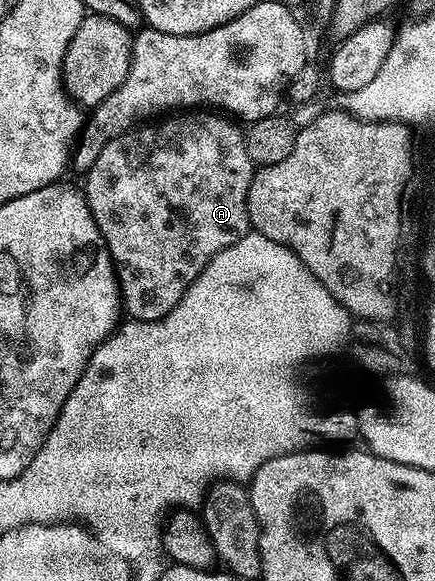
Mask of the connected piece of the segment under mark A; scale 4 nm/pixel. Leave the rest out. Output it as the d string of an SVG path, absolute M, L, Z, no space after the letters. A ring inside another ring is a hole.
M189 111L186 113L189 113L186 117L169 115L161 119L166 119L166 121L141 123L128 129L125 133L120 133L118 137L107 143L107 147L103 147L103 151L99 151L99 159L95 159L95 163L83 177L83 181L85 181L83 192L91 207L91 215L107 243L109 254L113 257L113 264L117 267L117 282L121 288L124 312L129 313L128 316L135 321L161 321L183 299L187 287L203 272L209 260L219 251L231 247L231 243L238 241L251 229L247 215L247 191L251 187L255 166L251 155L247 155L242 126L236 120L217 111Z

